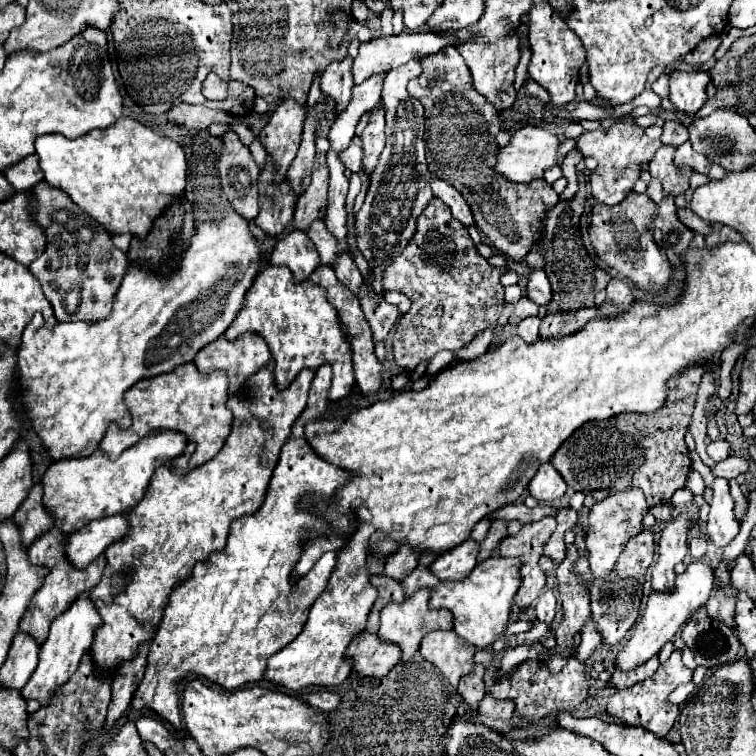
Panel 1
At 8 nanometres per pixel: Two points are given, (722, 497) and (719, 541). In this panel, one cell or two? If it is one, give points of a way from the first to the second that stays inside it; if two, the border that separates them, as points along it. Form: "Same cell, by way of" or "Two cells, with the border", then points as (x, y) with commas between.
Same cell, by way of (724, 541)

